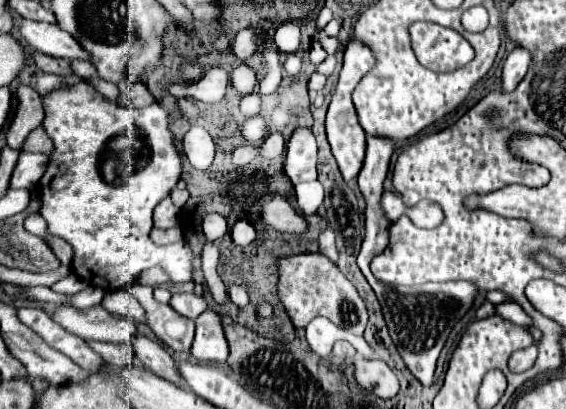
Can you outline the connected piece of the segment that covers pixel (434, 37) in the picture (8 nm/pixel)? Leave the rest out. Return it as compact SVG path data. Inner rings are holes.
M416 21L410 25L409 33L415 36L416 44L412 47L416 58L430 71L456 71L474 59L472 45L454 29L430 21Z

